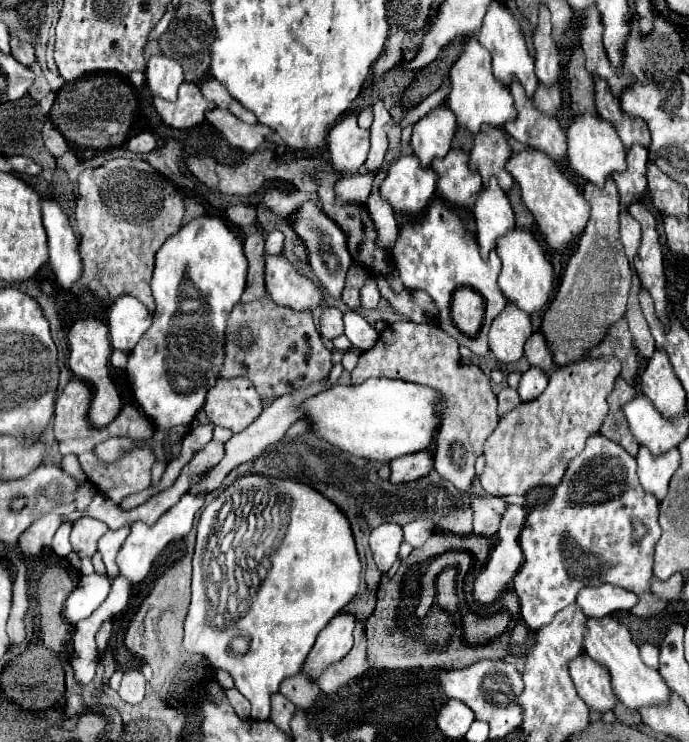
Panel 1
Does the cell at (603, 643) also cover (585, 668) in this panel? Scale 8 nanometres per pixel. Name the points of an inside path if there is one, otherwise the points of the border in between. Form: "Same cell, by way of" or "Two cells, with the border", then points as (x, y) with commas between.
Two cells, with the border (584, 650), (591, 659), (594, 659), (594, 662), (609, 670), (611, 687), (617, 694), (619, 702)

